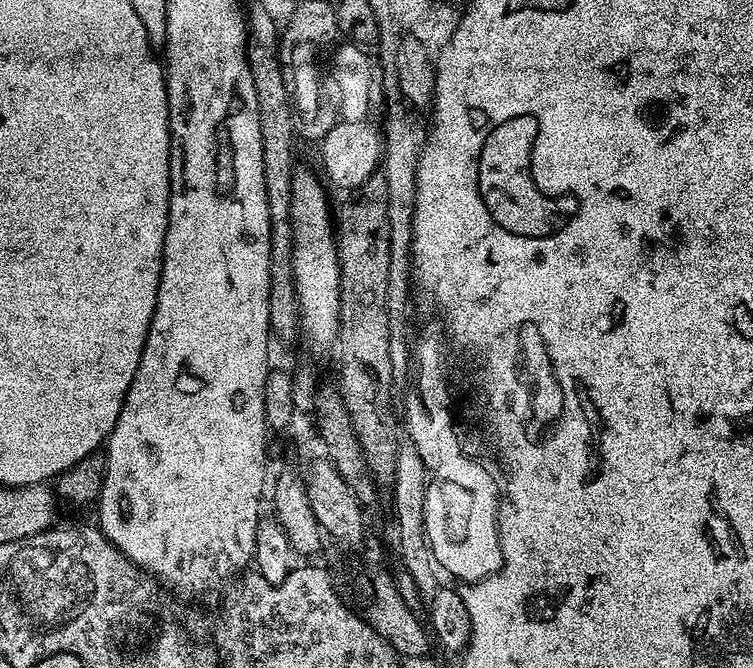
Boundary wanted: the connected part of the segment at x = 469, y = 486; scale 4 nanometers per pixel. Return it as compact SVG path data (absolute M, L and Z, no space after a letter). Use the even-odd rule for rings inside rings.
M424 420L420 432L416 432L420 452L424 452L428 468L432 468L432 488L428 488L428 523L422 526L422 533L431 548L431 559L469 585L493 576L502 566L501 493L491 474L464 453L457 434L455 427L440 428L440 436L436 436L428 420Z

